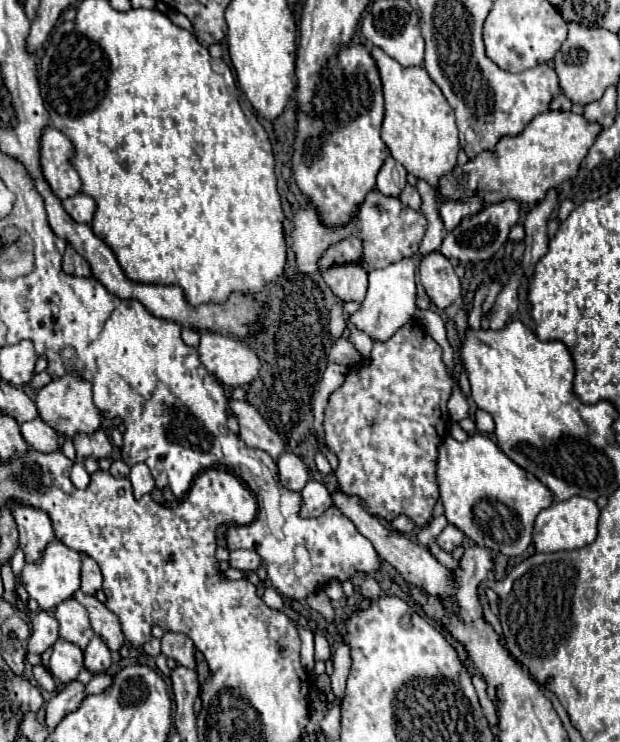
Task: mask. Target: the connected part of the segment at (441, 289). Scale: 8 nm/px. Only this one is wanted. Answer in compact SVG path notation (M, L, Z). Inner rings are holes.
M430 252L420 262L420 282L430 298L430 302L444 310L448 308L460 294L462 286L458 276L454 274L454 268L446 256L440 252Z

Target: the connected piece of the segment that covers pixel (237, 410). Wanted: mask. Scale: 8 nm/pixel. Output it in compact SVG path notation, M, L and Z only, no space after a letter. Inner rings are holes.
M230 400L230 410L238 418L240 424L240 438L252 446L252 448L262 448L264 452L270 454L270 458L278 460L284 454L284 440L276 430L268 426L268 422L258 414L258 410L248 404L248 402L236 402Z

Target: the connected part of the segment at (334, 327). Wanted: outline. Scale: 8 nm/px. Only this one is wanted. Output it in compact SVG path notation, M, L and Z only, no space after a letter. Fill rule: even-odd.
M338 302L330 310L330 334L334 338L340 338L346 330L346 314L344 314L344 302Z

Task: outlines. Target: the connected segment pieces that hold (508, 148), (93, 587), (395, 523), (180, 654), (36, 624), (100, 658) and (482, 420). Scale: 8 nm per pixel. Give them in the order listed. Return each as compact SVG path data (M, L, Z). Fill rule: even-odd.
M548 110L538 114L520 136L502 138L494 154L482 152L472 162L466 162L462 166L462 178L460 166L456 168L458 178L454 178L454 170L440 178L438 192L450 200L470 198L472 194L482 192L486 204L502 202L508 198L518 200L524 206L538 204L542 198L546 198L548 190L560 190L564 182L578 174L578 168L600 130L602 126L598 122L588 122L582 114Z
M84 558L82 560L82 586L80 590L84 594L90 594L90 596L96 596L96 592L102 588L102 574L100 574L100 568L98 564L92 560L92 558Z
M400 515L392 521L392 528L400 533L411 533L415 524L407 516Z
M166 632L162 636L162 654L168 656L168 658L174 658L182 666L196 668L196 664L194 664L194 644L184 634Z
M44 610L34 614L32 616L32 634L28 640L28 652L42 654L56 640L58 640L58 620Z
M94 636L92 642L86 646L86 650L84 650L84 666L88 670L92 670L94 674L104 674L112 666L110 650L108 650L106 642L102 642L102 638Z
M476 410L476 418L474 418L474 422L476 422L476 428L480 430L480 432L494 432L494 422L492 422L492 416L488 414L488 412L484 412L484 410Z

